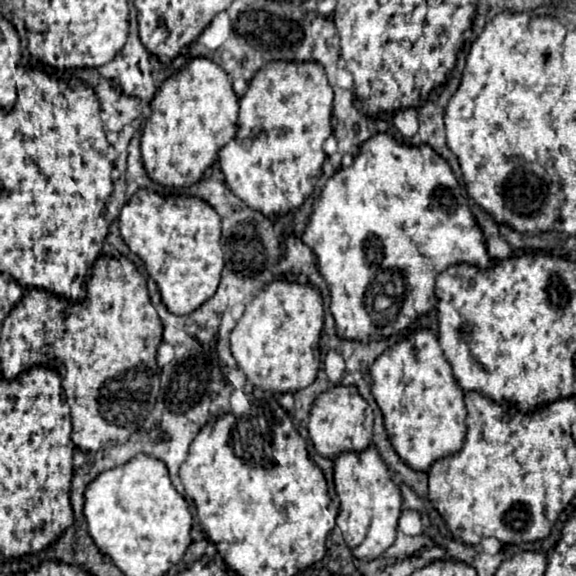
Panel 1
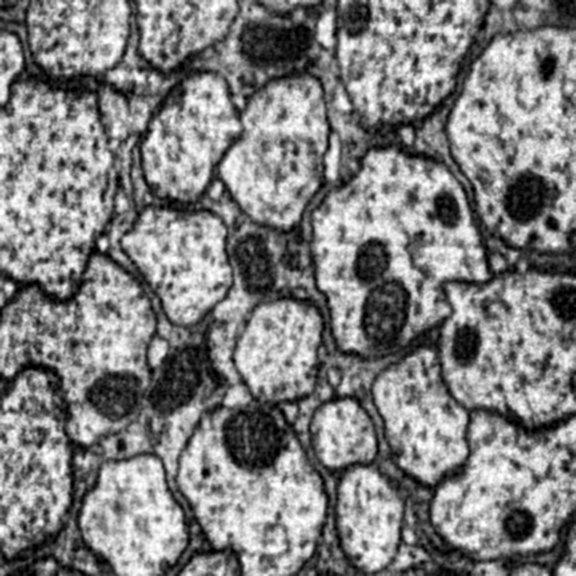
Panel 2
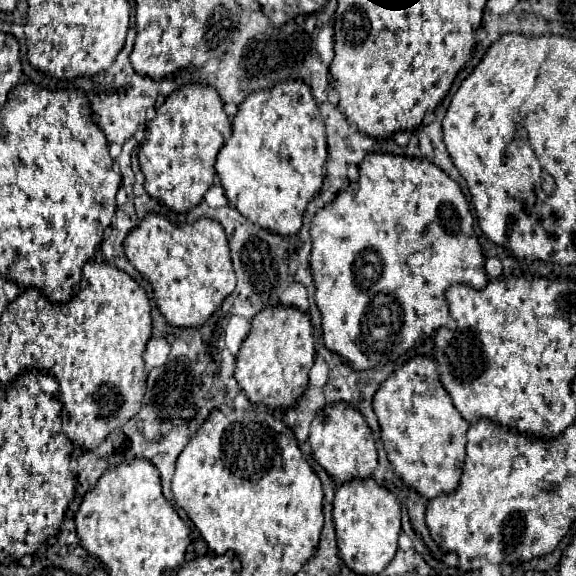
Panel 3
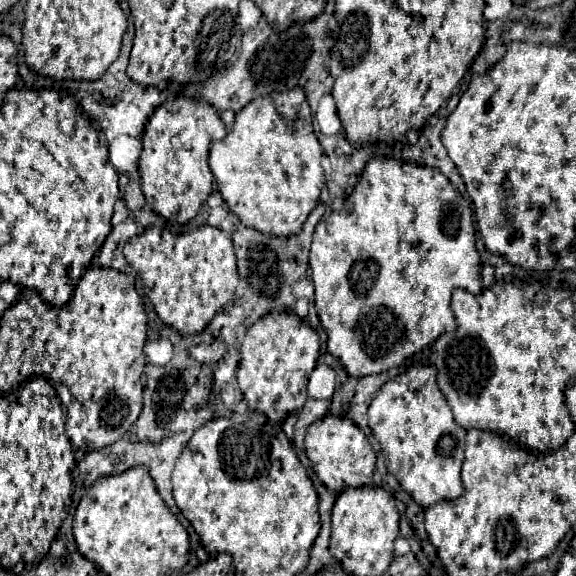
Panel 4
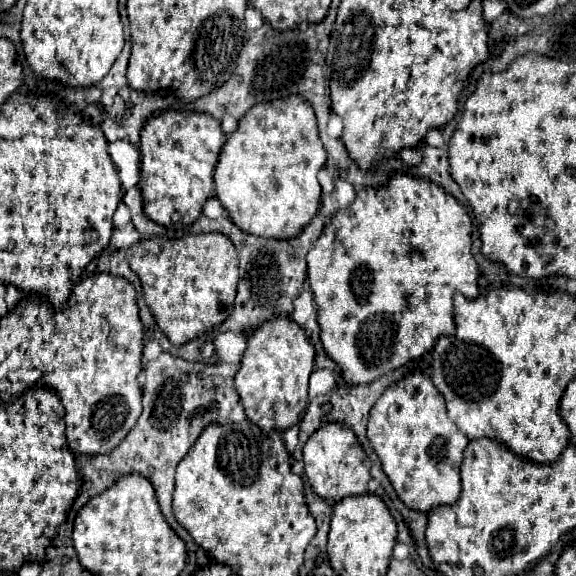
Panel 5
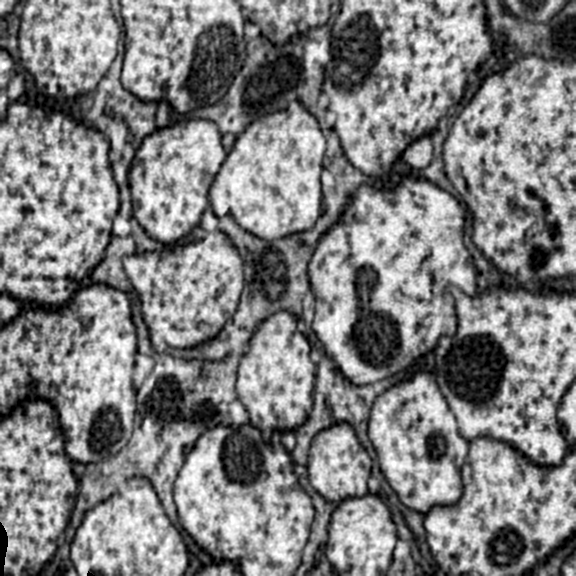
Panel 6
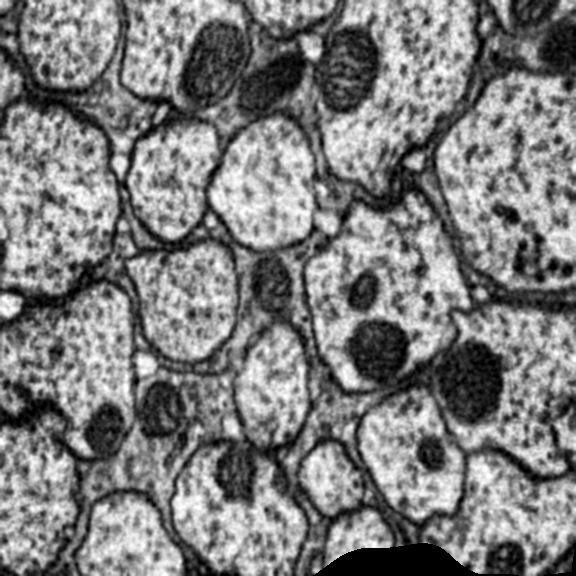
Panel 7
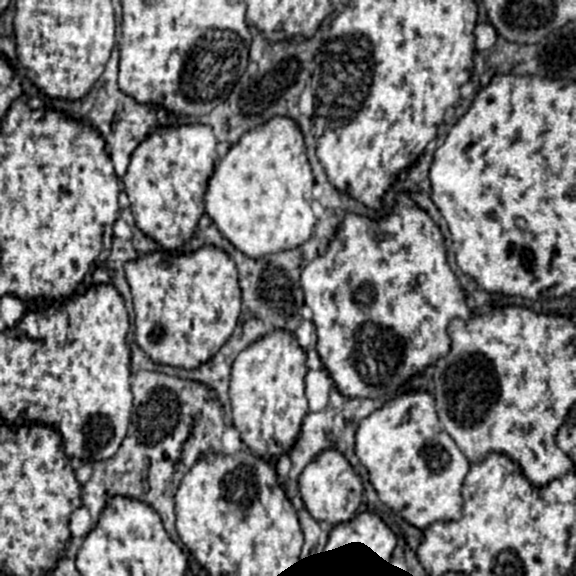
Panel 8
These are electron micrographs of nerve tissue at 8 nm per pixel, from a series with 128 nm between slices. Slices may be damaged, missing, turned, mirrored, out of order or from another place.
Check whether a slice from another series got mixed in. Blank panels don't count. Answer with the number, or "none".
none

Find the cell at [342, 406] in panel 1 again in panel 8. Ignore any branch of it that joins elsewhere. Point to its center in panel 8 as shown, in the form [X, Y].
[331, 490]

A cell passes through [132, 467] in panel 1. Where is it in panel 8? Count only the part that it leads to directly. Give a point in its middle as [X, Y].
[128, 561]

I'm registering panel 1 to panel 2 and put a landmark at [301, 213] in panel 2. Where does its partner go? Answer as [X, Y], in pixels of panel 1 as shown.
[296, 206]

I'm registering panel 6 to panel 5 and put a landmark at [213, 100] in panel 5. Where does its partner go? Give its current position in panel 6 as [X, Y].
[210, 106]

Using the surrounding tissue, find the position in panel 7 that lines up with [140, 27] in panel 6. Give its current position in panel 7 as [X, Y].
[143, 21]

